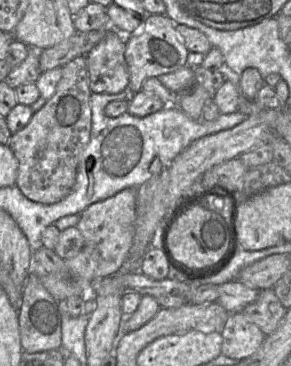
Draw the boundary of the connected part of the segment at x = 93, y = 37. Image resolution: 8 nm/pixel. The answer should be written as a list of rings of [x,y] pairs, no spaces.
[[[98,29],[87,32],[76,31],[68,39],[53,47],[42,50],[39,58],[39,68],[43,73],[56,67],[63,67],[66,63],[78,56],[86,54],[103,39],[107,29]]]

